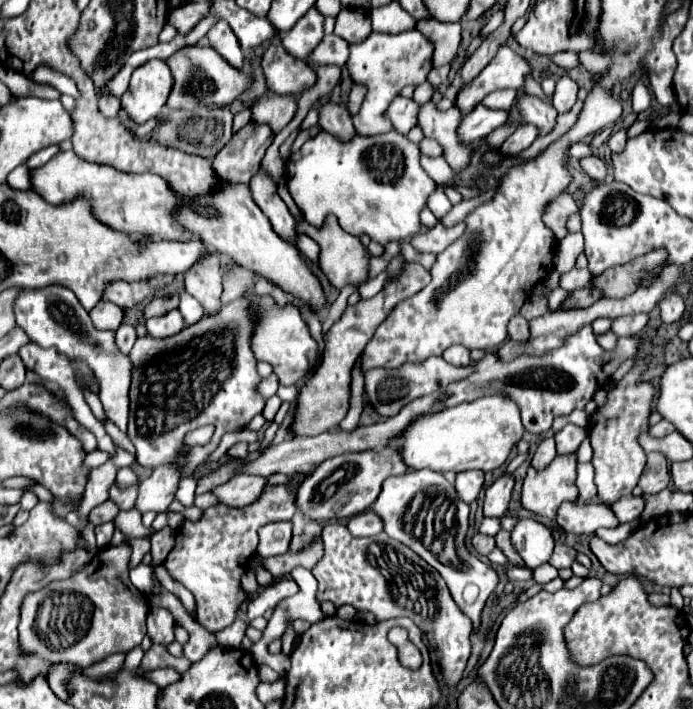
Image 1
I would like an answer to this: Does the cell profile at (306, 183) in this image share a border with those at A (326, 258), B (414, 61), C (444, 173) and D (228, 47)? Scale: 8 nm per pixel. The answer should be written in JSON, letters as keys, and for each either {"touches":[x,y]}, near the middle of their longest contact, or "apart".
{"A":{"touches":[324,220]},"B":{"touches":[373,135]},"C":{"touches":[424,169]},"D":"apart"}

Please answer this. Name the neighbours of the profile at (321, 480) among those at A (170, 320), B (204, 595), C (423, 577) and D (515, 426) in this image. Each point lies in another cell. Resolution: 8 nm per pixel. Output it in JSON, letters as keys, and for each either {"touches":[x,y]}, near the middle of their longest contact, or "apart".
{"A":"apart","B":{"touches":[295,500]},"C":{"touches":[337,520]},"D":{"touches":[400,457]}}

